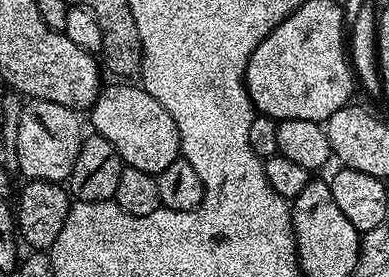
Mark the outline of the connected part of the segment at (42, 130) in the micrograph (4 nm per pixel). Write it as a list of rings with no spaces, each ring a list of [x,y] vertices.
[[[29,99],[25,101],[23,115],[19,119],[19,163],[20,176],[34,181],[68,182],[73,174],[75,159],[83,140],[78,110],[68,109],[59,103]]]

